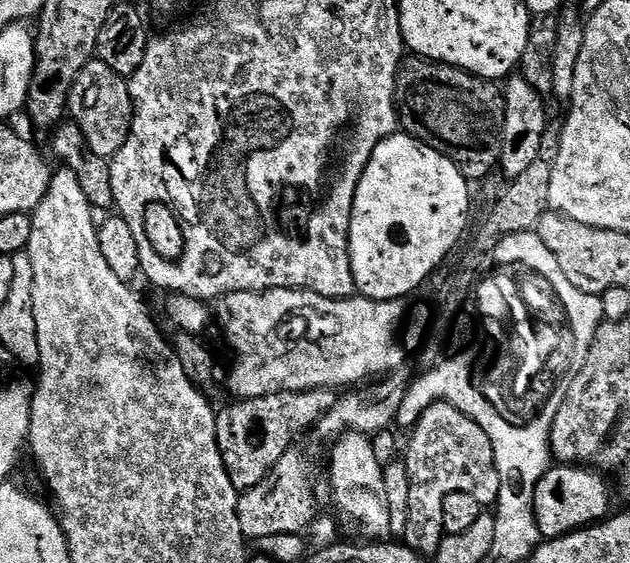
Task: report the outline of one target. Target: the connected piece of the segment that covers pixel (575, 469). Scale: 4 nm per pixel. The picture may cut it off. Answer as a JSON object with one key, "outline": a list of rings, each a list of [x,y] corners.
{"outline":[[[554,464],[534,489],[532,513],[543,539],[559,538],[603,521],[611,513],[610,490],[597,469],[581,464]]]}

